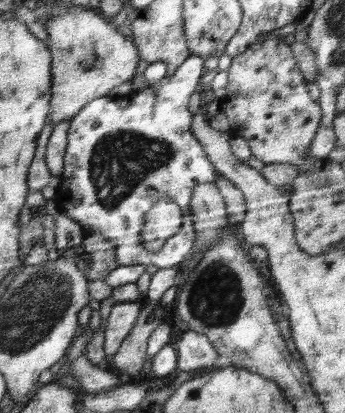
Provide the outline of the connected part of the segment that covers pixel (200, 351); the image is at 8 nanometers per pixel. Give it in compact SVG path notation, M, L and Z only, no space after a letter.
M196 330L187 331L178 343L179 369L181 371L198 371L198 369L216 369L218 353L214 343L204 333Z

